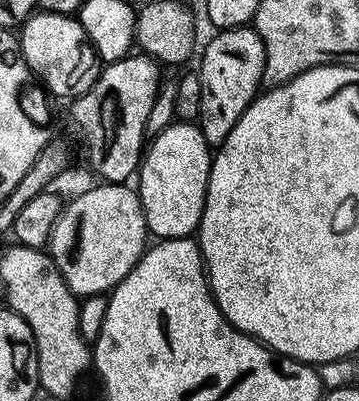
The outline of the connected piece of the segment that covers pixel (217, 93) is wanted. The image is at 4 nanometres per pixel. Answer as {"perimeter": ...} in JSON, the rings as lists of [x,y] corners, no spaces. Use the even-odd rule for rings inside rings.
{"perimeter":[[[242,27],[240,29],[223,29],[212,34],[214,37],[205,45],[205,54],[201,57],[201,112],[199,114],[199,128],[203,139],[211,147],[220,147],[231,135],[235,123],[247,111],[249,104],[254,97],[258,96],[262,88],[261,76],[265,66],[265,48],[259,39],[256,29],[252,27]]]}

